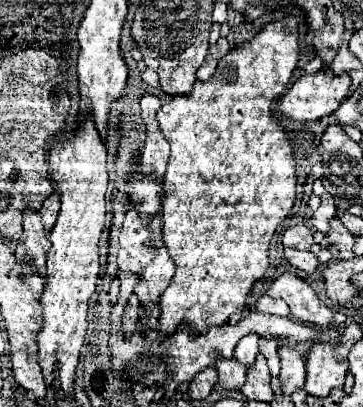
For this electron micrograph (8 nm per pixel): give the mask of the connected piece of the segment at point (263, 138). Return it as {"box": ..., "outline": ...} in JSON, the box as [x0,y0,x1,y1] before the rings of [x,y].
{"box":[158,16,300,334],"outline":[[[284,16],[278,22],[270,22],[266,24],[252,40],[244,42],[238,48],[232,48],[226,56],[220,58],[216,72],[210,80],[194,82],[194,88],[188,96],[174,96],[170,98],[170,102],[166,102],[160,112],[158,112],[158,122],[160,128],[166,136],[166,140],[172,146],[172,154],[166,166],[166,176],[164,176],[164,200],[162,200],[162,234],[164,234],[164,244],[176,264],[176,274],[170,282],[170,286],[164,290],[164,294],[160,296],[160,330],[164,334],[172,334],[176,330],[176,326],[180,322],[186,322],[188,326],[196,328],[198,332],[206,332],[208,326],[222,326],[228,322],[228,318],[236,312],[242,312],[246,306],[246,296],[252,290],[252,286],[256,284],[256,280],[260,280],[269,266],[269,246],[274,230],[278,228],[278,224],[290,214],[294,202],[296,202],[296,162],[292,156],[292,146],[288,142],[288,134],[286,130],[280,126],[280,122],[276,122],[276,116],[272,112],[272,104],[282,96],[296,64],[300,60],[300,52],[298,52],[298,18],[296,16]]]}

